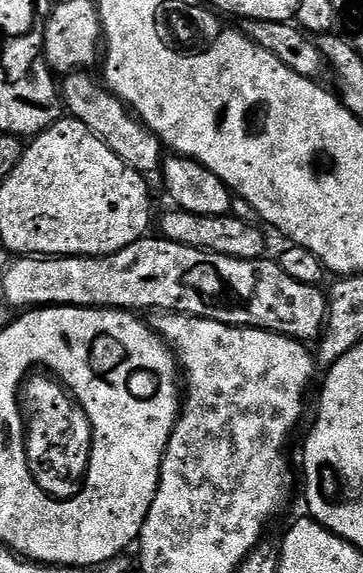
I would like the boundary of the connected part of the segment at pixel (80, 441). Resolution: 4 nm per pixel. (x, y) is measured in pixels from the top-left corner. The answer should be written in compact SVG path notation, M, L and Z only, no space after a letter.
M33 373L26 380L25 394L24 420L30 424L30 462L34 462L34 474L38 474L38 482L42 482L46 490L54 490L54 494L70 494L70 490L78 486L78 478L82 478L82 466L86 466L86 446L90 446L90 430L86 430L86 418L82 418L82 410L70 402L70 391L49 373Z

